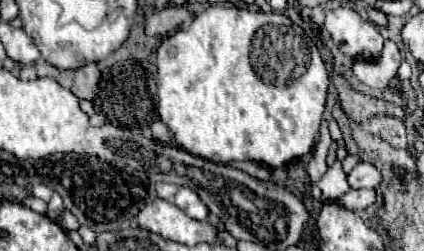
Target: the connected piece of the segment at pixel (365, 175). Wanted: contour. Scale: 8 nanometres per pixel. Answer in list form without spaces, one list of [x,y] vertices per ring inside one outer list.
[[[360,162],[348,174],[348,182],[352,188],[376,188],[382,182],[382,174],[370,162]]]

